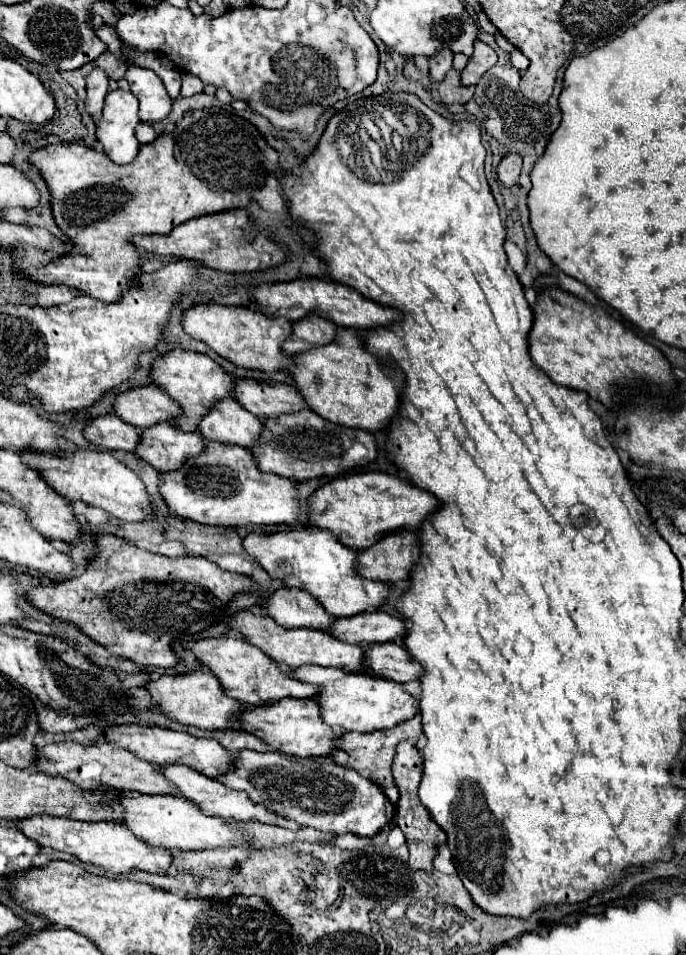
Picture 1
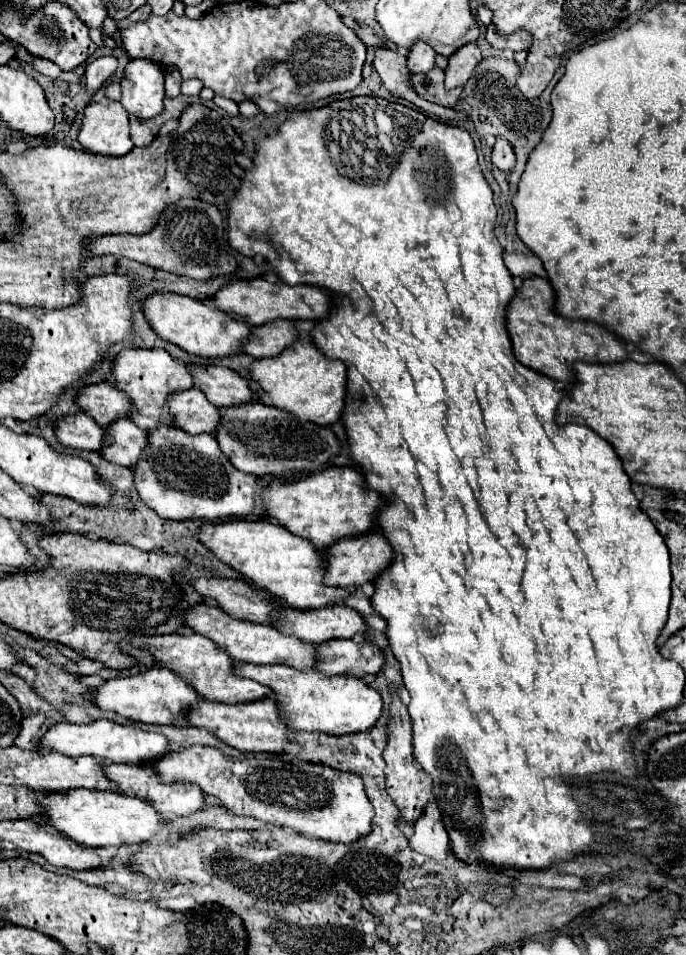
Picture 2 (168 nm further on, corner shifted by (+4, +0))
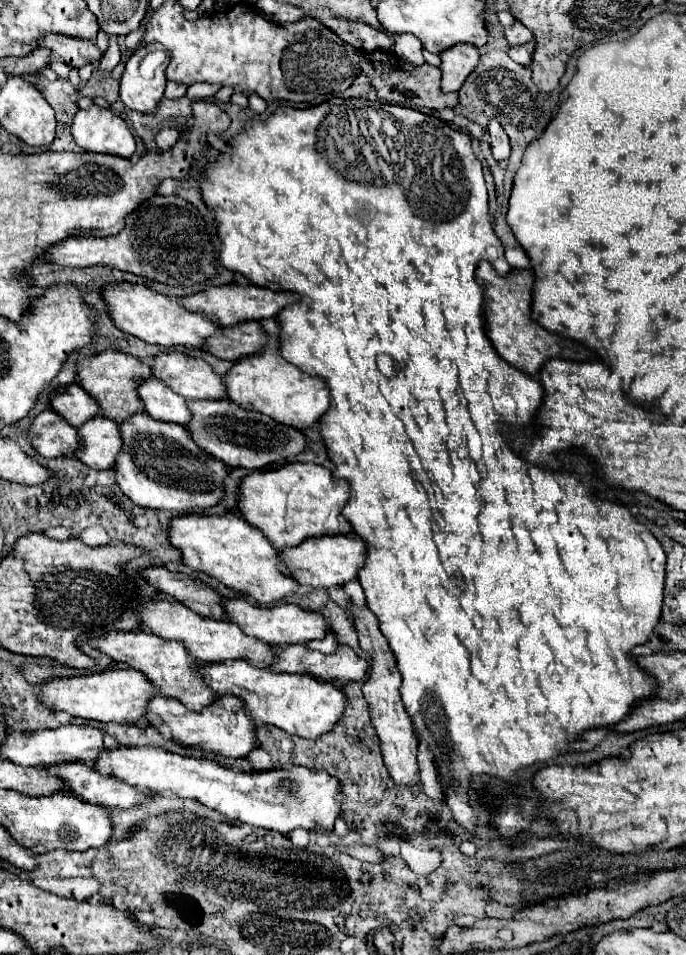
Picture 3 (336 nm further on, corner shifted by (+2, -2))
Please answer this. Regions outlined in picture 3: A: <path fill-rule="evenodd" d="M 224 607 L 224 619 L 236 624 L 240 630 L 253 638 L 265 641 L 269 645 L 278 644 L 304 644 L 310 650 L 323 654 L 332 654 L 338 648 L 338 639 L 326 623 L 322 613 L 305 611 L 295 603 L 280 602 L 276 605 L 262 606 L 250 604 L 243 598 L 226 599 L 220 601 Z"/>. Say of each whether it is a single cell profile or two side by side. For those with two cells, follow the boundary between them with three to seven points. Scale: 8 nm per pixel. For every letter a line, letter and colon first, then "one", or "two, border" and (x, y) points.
A: two, border (330, 629), (322, 638), (310, 639), (306, 643)

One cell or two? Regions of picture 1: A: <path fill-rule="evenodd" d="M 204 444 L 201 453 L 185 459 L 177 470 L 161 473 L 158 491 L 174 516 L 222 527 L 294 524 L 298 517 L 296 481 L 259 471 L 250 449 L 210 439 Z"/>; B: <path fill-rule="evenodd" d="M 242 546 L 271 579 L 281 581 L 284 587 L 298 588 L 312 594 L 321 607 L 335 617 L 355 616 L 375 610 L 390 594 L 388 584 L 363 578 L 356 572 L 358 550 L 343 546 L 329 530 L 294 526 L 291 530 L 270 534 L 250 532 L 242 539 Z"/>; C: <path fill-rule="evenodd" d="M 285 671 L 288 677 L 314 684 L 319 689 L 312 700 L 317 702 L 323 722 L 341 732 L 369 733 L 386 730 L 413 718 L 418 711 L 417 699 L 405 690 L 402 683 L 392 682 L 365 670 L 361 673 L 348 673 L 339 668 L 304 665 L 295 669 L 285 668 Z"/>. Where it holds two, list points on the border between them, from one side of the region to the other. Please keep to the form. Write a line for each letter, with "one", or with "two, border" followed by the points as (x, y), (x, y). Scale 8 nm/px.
A: one
B: one
C: one

